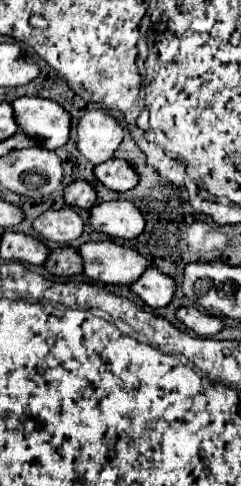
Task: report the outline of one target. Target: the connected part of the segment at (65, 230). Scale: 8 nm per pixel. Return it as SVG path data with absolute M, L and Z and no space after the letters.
M66 207L66 209L60 209L60 211L42 213L40 217L36 217L32 221L32 229L48 241L68 243L68 241L78 239L82 235L84 223L74 209Z

